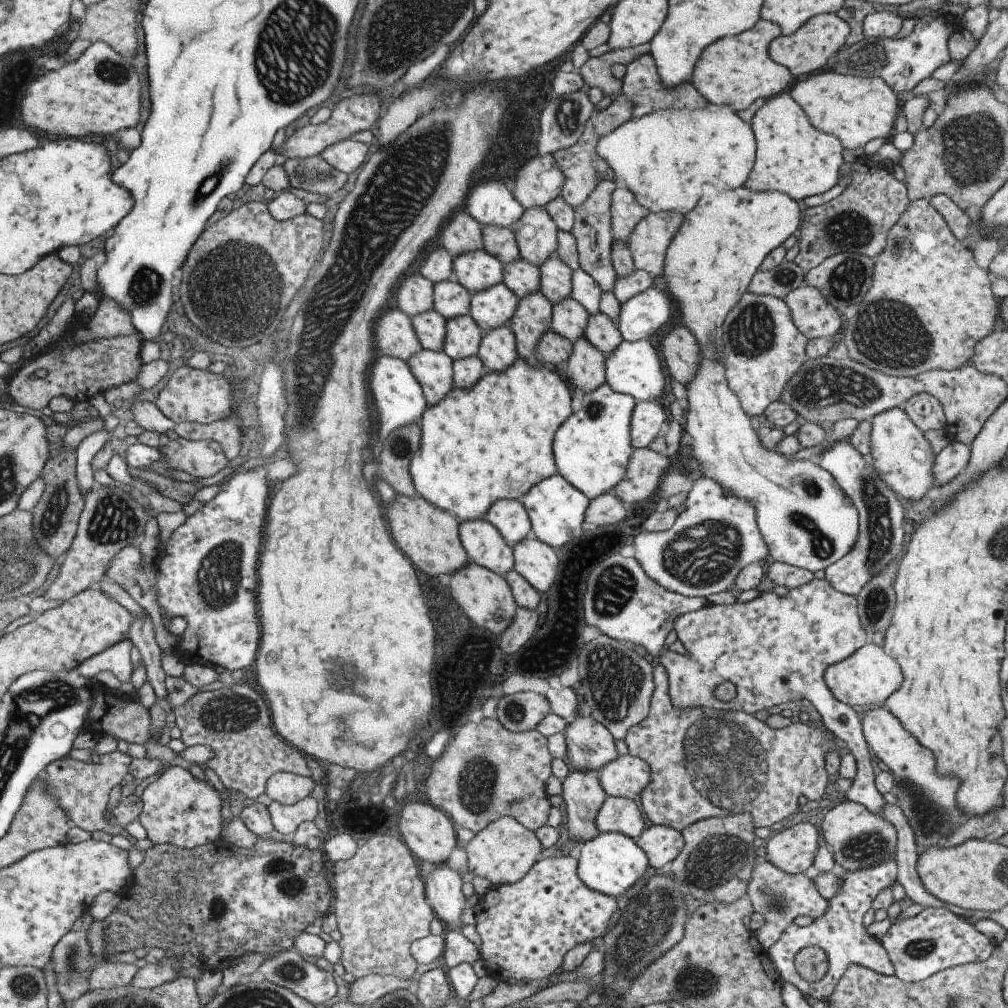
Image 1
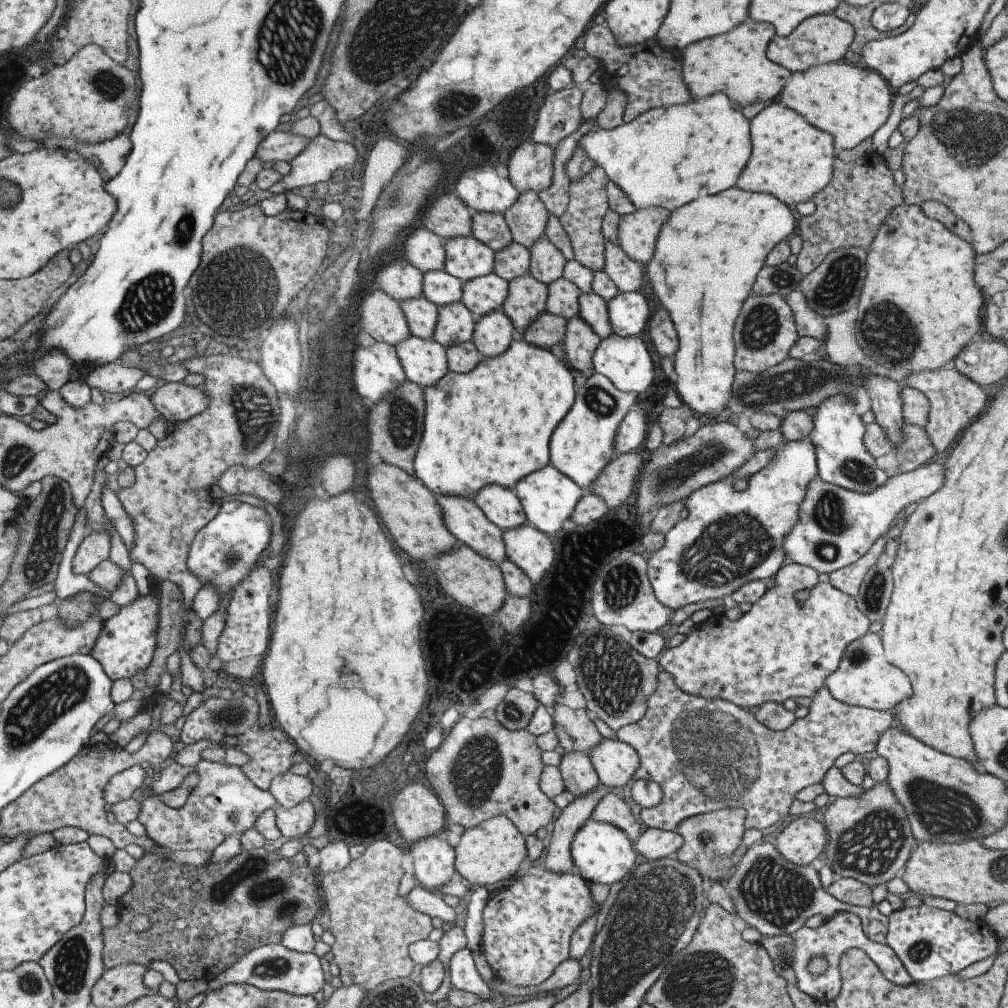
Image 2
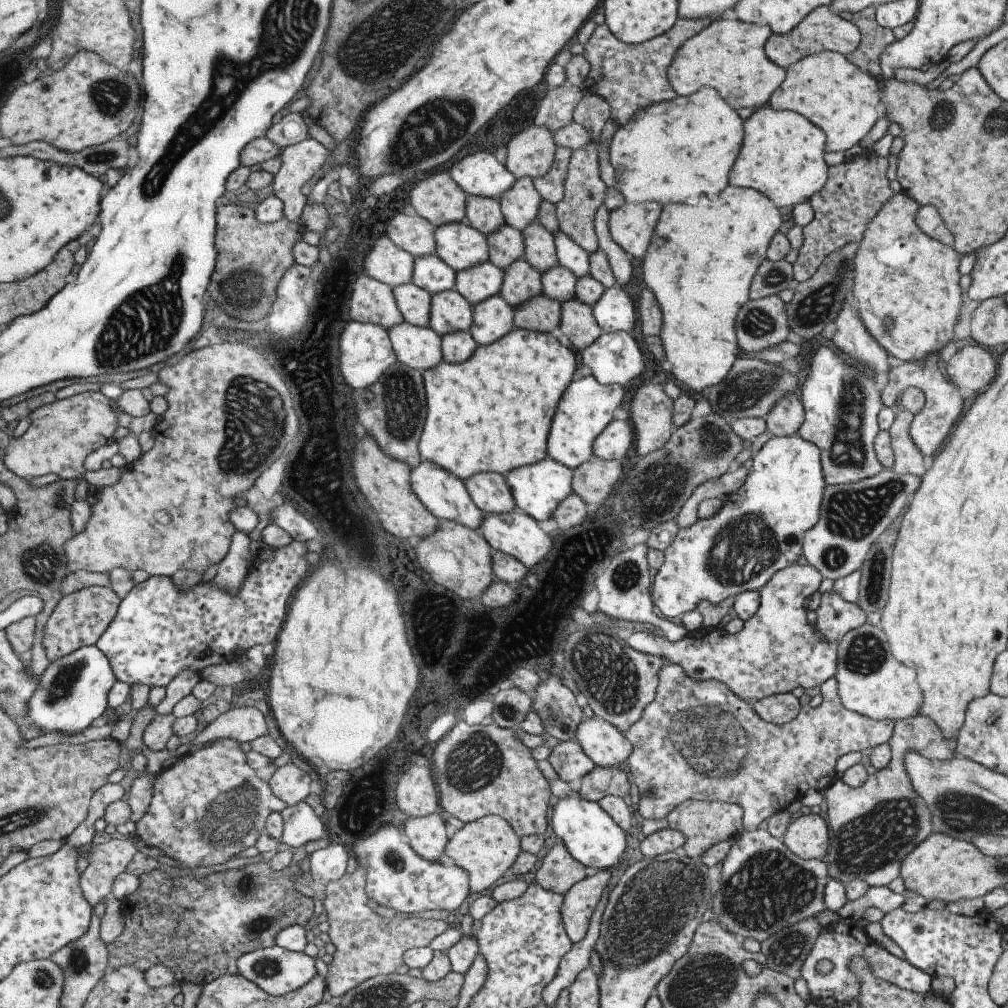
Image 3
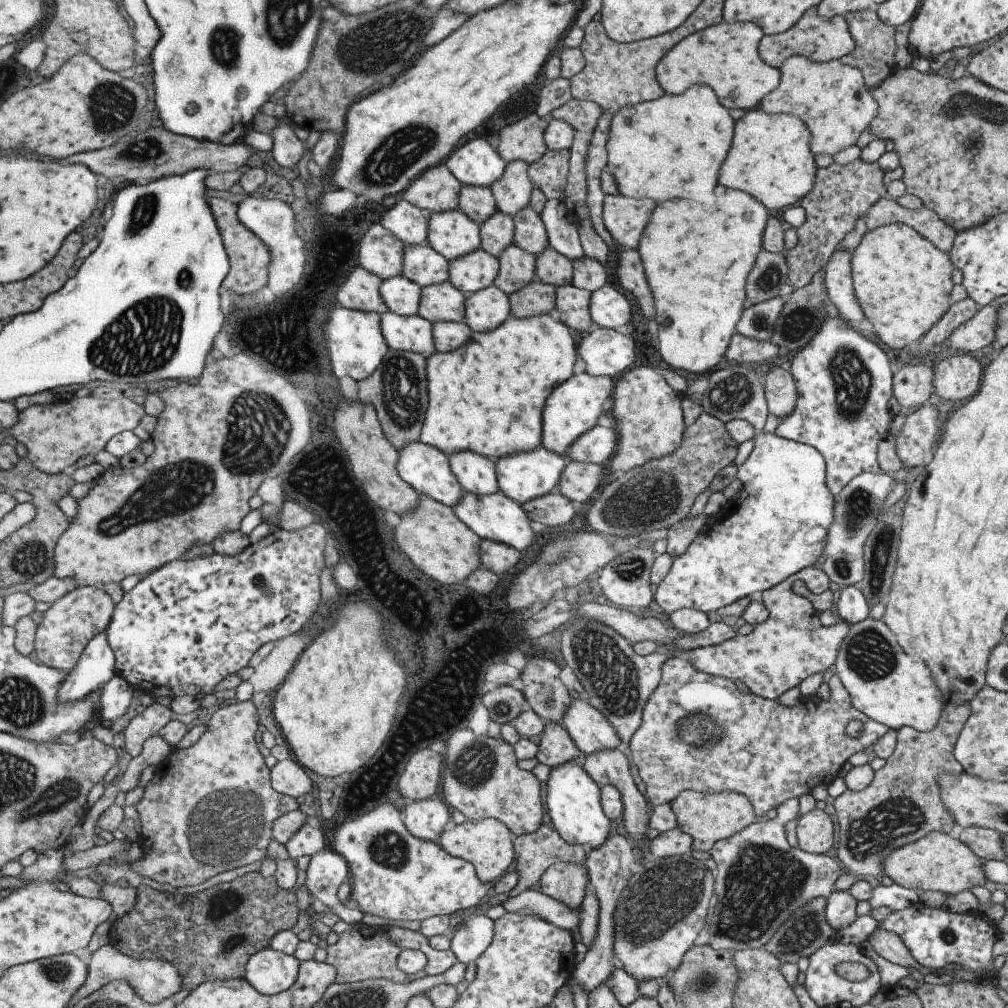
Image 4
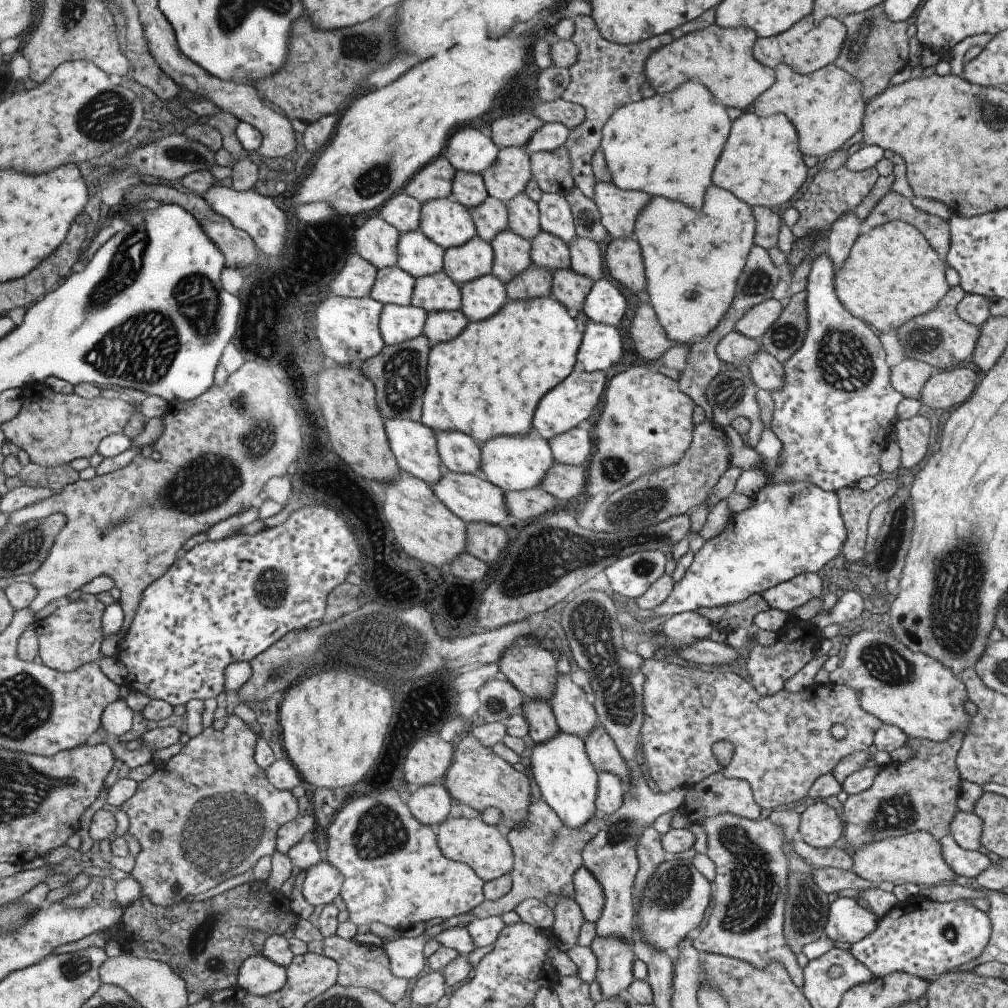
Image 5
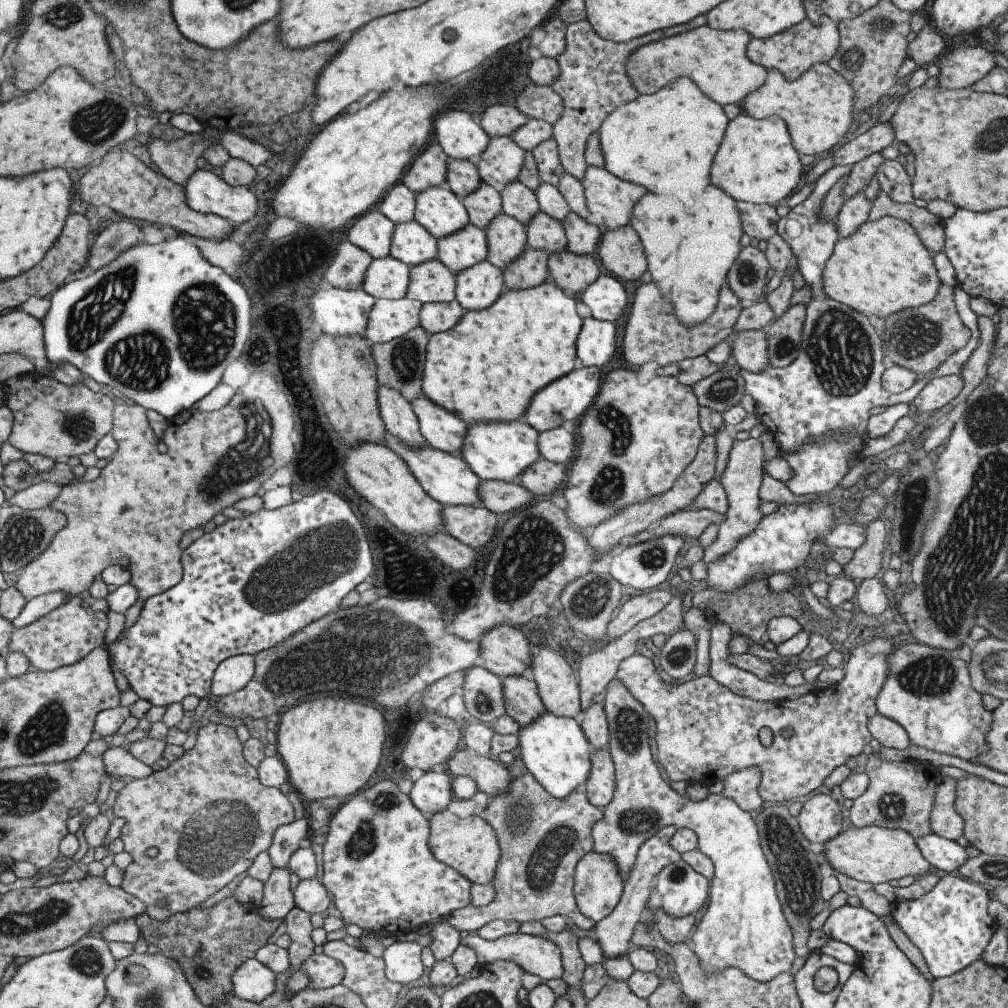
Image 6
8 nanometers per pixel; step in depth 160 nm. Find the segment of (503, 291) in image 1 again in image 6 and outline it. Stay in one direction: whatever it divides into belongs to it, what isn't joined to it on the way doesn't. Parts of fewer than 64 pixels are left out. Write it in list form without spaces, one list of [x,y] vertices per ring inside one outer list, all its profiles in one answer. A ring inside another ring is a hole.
[[[469,223],[455,233],[436,240],[436,259],[453,274],[457,274],[460,270],[485,260],[486,246],[484,230]]]

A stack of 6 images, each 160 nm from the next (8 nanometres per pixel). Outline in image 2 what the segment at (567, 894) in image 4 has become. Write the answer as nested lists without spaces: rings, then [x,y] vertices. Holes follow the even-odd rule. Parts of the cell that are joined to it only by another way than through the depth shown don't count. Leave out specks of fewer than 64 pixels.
[[[598,783],[593,792],[571,800],[559,812],[559,815],[555,816],[553,832],[551,832],[551,838],[545,850],[545,860],[543,860],[543,867],[546,870],[555,872],[555,874],[563,874],[573,868],[570,852],[573,836],[583,826],[583,822],[589,819],[599,798],[603,798],[607,792],[605,786]]]

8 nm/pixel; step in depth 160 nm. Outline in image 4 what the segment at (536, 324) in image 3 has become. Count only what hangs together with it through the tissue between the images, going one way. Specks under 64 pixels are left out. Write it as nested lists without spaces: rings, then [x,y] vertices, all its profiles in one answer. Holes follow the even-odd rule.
[[[533,278],[527,285],[508,294],[510,314],[517,318],[549,313],[554,306],[555,289]]]

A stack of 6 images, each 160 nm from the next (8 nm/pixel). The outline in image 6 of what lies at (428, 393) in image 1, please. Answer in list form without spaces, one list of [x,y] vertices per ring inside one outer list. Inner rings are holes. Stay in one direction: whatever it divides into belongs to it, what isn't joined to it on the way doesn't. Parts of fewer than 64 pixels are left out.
[[[406,296],[400,299],[376,299],[367,313],[364,338],[374,345],[408,333],[419,325],[421,305]]]

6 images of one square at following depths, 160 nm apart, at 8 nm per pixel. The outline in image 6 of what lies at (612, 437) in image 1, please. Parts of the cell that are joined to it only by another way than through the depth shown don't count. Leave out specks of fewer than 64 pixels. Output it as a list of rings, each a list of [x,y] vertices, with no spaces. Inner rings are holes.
[[[582,367],[570,370],[567,374],[549,382],[543,390],[533,394],[533,400],[524,410],[522,419],[537,432],[559,427],[565,420],[577,421],[593,402],[599,388],[599,369],[597,367]]]

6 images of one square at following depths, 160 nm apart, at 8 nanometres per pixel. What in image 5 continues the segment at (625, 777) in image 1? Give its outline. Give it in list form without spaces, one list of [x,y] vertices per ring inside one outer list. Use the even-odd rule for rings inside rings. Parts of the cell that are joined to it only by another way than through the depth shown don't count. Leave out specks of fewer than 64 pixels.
[[[557,672],[548,704],[561,732],[574,734],[585,740],[597,725],[595,709],[585,699],[583,689],[575,685],[568,674]]]

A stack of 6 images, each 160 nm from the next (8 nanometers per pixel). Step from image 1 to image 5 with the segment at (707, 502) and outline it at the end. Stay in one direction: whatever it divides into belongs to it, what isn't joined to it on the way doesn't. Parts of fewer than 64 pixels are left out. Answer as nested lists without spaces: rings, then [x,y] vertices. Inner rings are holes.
[[[762,425],[759,442],[752,448],[763,462],[754,469],[761,469],[766,476],[766,485],[753,496],[754,503],[748,509],[729,517],[725,528],[713,538],[704,541],[703,546],[693,555],[691,566],[679,582],[672,584],[668,597],[653,609],[659,616],[676,615],[699,608],[727,606],[754,594],[785,582],[801,573],[816,573],[817,570],[842,552],[846,539],[846,528],[838,510],[838,498],[834,492],[821,490],[808,481],[775,483],[772,474],[780,465],[781,443],[770,429]]]

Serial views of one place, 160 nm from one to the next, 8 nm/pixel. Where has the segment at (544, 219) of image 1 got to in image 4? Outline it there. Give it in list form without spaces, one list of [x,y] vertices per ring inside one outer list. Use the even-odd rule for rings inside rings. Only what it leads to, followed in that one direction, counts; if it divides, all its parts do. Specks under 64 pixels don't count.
[[[512,160],[506,163],[501,176],[488,186],[496,208],[510,217],[529,202],[533,186],[526,170],[527,164],[523,161]]]

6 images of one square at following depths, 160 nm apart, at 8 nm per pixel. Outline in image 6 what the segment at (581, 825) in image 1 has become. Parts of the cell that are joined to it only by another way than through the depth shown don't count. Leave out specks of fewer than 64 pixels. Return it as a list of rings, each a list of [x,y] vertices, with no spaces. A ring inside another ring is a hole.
[[[527,675],[501,677],[499,680],[502,684],[504,714],[515,719],[519,726],[536,721],[545,712],[536,684]]]

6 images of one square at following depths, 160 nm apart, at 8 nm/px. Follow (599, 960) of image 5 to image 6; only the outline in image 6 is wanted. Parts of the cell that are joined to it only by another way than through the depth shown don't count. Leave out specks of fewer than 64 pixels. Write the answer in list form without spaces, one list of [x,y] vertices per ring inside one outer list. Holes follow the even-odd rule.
[[[673,825],[663,827],[655,834],[643,841],[636,852],[636,860],[625,878],[622,893],[615,908],[600,921],[594,923],[591,930],[592,938],[598,942],[605,960],[619,955],[625,955],[632,948],[630,944],[630,936],[636,925],[641,922],[644,915],[649,894],[655,888],[657,873],[665,866],[680,860],[680,854],[673,850],[670,845],[670,838],[677,830]]]

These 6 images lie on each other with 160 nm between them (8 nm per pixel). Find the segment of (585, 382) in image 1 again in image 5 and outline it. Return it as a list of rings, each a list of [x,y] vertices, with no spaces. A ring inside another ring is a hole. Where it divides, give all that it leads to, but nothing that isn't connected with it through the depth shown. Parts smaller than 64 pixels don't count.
[[[570,267],[551,271],[549,296],[559,301],[572,315],[581,310],[585,296],[593,284],[588,276],[573,272]]]

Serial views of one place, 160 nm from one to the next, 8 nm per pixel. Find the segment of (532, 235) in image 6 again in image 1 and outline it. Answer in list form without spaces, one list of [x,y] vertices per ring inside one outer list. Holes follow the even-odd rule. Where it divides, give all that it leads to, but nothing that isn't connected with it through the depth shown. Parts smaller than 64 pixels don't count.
[[[570,297],[559,300],[552,305],[551,331],[573,344],[577,338],[584,337],[587,318],[589,316],[579,302]]]

